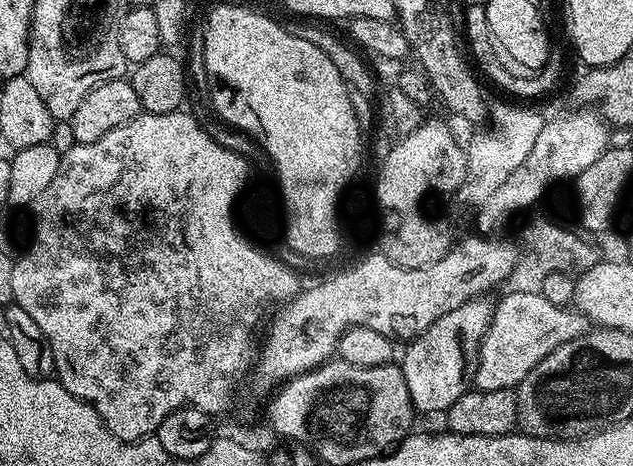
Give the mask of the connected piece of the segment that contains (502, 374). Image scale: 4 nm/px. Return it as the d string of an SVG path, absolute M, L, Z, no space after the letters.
M537 290L510 291L502 300L494 303L494 316L478 350L473 386L479 391L517 388L518 383L532 373L535 365L552 353L552 349L564 345L564 341L580 337L587 329L588 320L577 309L552 305L552 301Z

